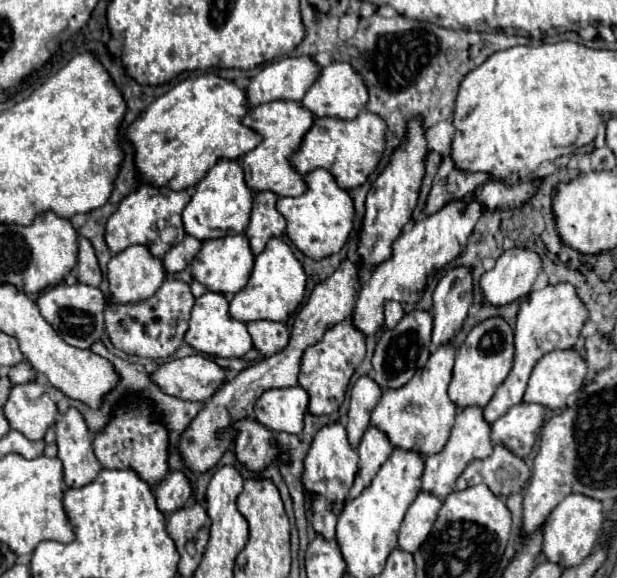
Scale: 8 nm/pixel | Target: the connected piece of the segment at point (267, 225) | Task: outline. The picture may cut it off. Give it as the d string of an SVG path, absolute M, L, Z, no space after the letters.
M271 191L255 193L253 197L251 221L245 231L245 235L249 237L249 247L253 249L253 255L259 255L271 237L281 237L285 231L285 219L275 209L275 201L277 201L277 195Z

